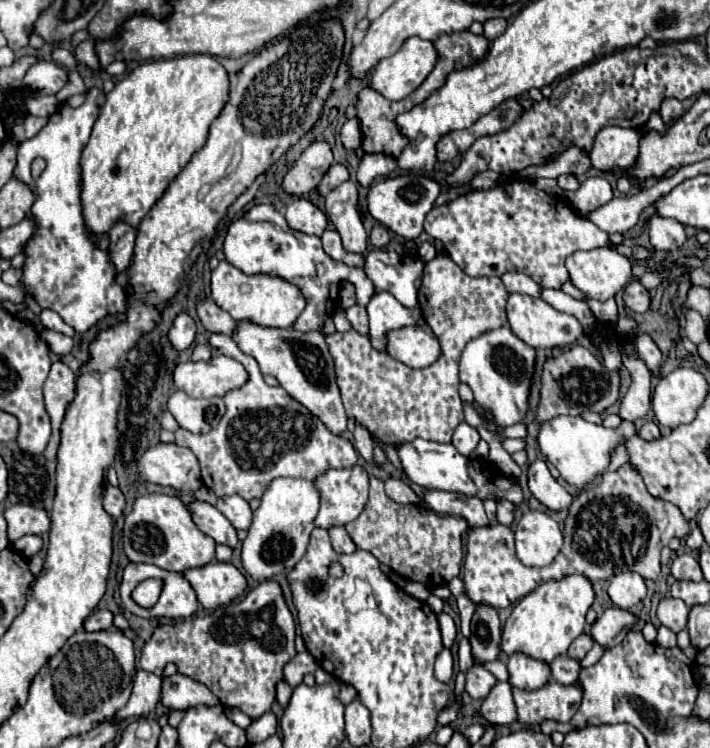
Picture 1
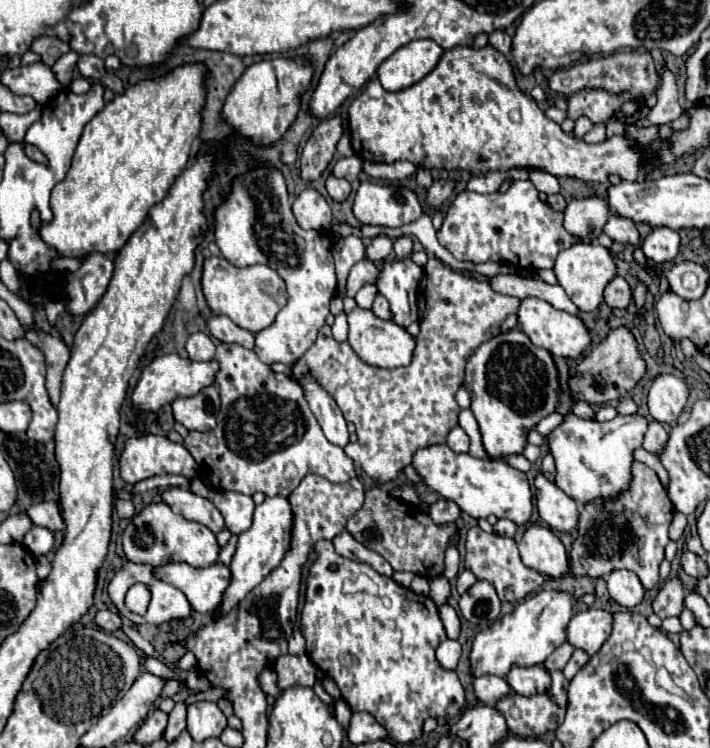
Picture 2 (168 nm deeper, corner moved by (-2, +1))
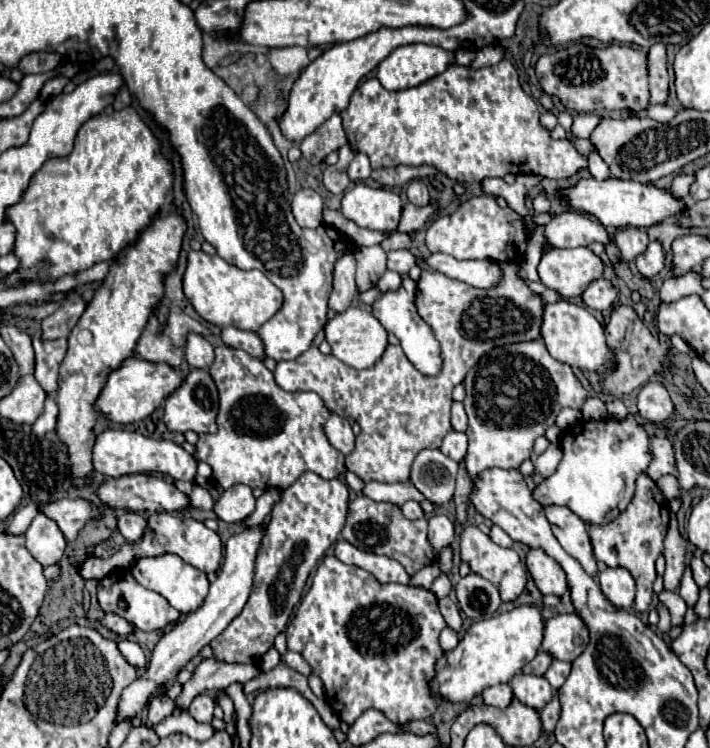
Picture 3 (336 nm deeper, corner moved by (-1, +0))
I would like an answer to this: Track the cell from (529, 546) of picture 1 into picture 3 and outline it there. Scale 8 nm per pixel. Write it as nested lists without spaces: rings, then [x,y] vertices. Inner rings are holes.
[[[530,548],[526,556],[526,566],[542,594],[562,596],[568,590],[568,580],[564,576],[564,570],[542,548]]]

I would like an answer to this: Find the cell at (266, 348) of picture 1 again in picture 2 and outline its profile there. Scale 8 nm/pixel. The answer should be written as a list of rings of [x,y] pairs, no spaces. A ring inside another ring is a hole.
[[[305,377],[299,383],[307,395],[309,407],[315,419],[319,421],[325,437],[333,445],[345,447],[349,443],[349,431],[347,431],[347,421],[343,419],[343,413],[337,407],[337,403],[333,403],[333,399],[325,393],[325,389],[321,389],[311,377]]]

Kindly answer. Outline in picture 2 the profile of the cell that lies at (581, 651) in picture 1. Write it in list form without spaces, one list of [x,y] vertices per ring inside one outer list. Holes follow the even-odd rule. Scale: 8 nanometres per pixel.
[[[563,643],[559,645],[545,661],[543,661],[543,667],[553,673],[553,671],[561,671],[561,667],[565,667],[565,663],[569,661],[569,655],[573,653],[573,647],[569,647],[569,643]]]

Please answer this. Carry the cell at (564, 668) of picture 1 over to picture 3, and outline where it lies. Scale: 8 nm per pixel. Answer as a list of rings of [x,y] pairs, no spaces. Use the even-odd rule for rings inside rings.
[[[554,692],[552,700],[540,710],[540,718],[542,718],[542,726],[544,732],[552,732],[558,718],[560,718],[560,700],[558,700],[558,692]]]

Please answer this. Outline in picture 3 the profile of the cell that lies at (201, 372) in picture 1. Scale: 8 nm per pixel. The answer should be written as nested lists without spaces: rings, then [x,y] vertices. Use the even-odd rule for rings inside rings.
[[[128,358],[124,360],[124,364],[114,370],[98,400],[96,400],[96,408],[106,414],[108,418],[112,418],[112,422],[116,424],[132,424],[138,420],[148,418],[172,392],[176,392],[176,388],[180,388],[180,384],[184,382],[186,372],[182,368],[172,368],[168,364],[156,364],[156,362],[148,362],[148,360],[138,360],[138,358]]]

